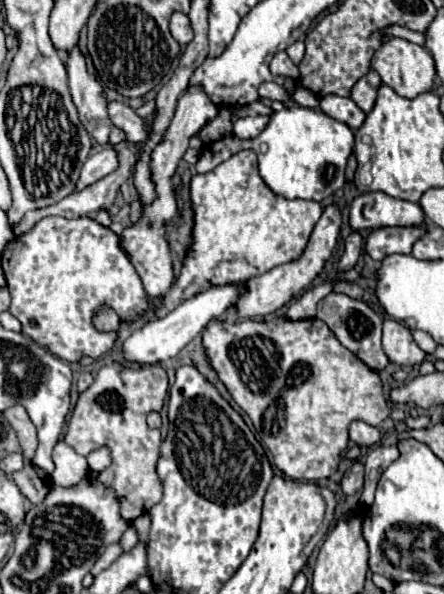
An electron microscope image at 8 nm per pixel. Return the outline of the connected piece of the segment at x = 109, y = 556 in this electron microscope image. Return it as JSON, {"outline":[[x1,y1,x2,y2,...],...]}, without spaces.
{"outline":[[110,544,110,548,106,548,106,552,96,560,96,564,92,566,92,576,96,576,96,574,100,574,104,568,108,568,120,554,122,554,124,550,122,550,122,546,120,544]]}

